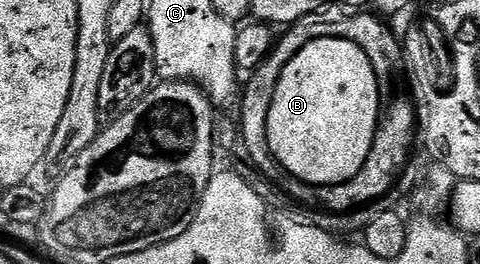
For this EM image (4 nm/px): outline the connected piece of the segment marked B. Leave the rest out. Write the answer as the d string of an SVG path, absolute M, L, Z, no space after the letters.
M324 36L312 40L281 72L277 89L273 92L270 116L267 118L267 138L273 156L295 178L304 184L328 186L342 184L350 180L367 162L373 139L377 133L377 125L383 115L381 104L383 88L377 82L375 70L355 42L347 42L343 38Z

